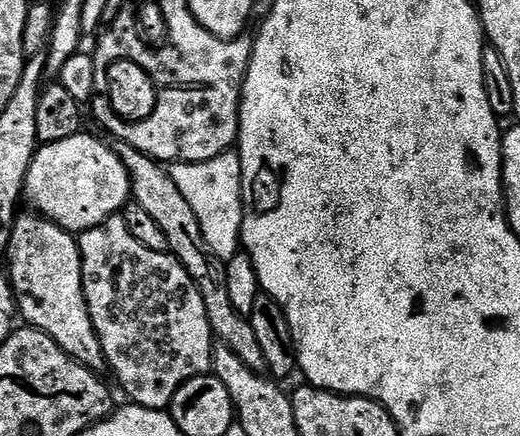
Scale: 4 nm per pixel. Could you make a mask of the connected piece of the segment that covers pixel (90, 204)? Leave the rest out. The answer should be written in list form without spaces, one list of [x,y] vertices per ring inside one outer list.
[[[87,131],[61,139],[61,143],[39,145],[23,195],[39,216],[76,235],[105,223],[132,200],[129,171],[109,145],[90,137]]]

